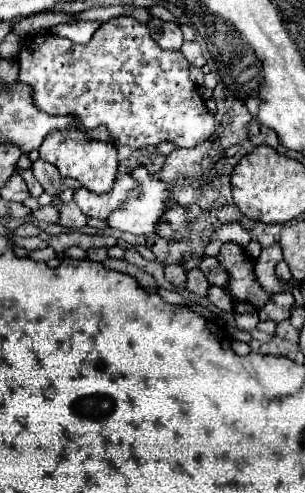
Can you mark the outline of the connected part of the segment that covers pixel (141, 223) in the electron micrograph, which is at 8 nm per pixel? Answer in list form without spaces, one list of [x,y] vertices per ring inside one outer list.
[[[136,168],[132,172],[140,188],[130,192],[126,204],[116,208],[108,218],[108,228],[118,228],[130,234],[154,234],[156,222],[164,214],[164,204],[170,200],[170,190],[164,182],[150,176],[146,168]]]

